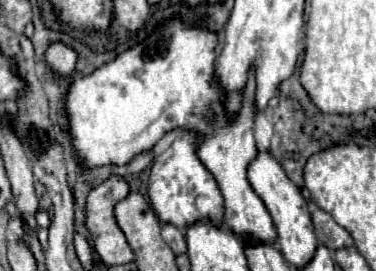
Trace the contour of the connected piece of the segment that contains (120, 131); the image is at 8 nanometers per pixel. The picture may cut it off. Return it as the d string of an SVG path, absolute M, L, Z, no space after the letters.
M175 18L171 22L161 24L145 42L119 54L115 60L101 66L91 76L73 80L67 94L67 112L71 122L73 146L87 168L105 166L105 164L127 164L139 152L151 150L163 134L175 128L195 130L201 134L199 158L207 166L207 170L215 176L219 190L225 198L225 226L245 244L273 244L277 240L273 220L263 200L253 192L247 180L247 166L257 156L255 136L253 136L255 76L253 72L249 72L249 82L243 92L243 108L237 114L237 118L229 122L229 116L223 108L223 92L215 82L215 70L213 70L215 46L217 46L217 34L211 34L205 28L189 28L185 22Z

